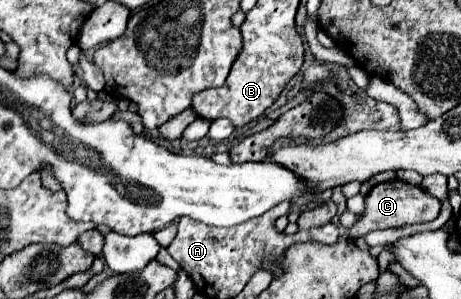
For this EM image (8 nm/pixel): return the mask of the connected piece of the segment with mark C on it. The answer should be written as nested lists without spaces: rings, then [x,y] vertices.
[[[390,180],[376,184],[368,196],[366,196],[366,218],[358,218],[358,222],[350,228],[350,238],[356,240],[362,234],[376,230],[376,228],[400,228],[408,224],[422,224],[430,222],[440,214],[440,200],[428,194],[424,188],[402,182],[402,180]]]

